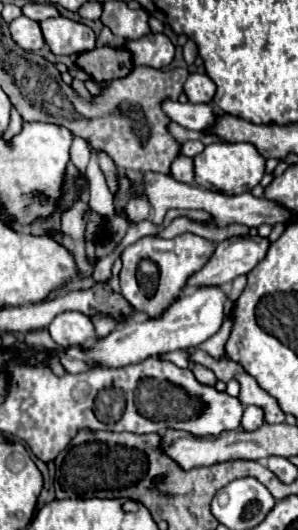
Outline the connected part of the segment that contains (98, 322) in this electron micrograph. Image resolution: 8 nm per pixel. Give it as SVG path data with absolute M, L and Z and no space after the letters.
M93 317L91 321L95 325L97 337L105 337L107 333L111 333L117 327L117 321L115 319L109 319L109 317Z

